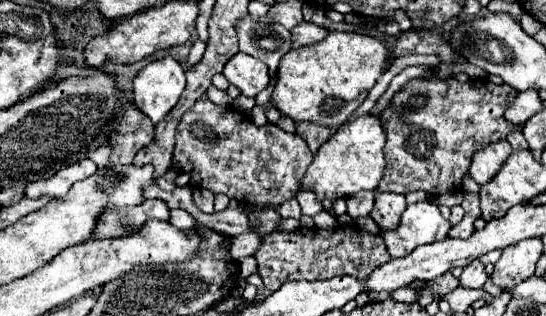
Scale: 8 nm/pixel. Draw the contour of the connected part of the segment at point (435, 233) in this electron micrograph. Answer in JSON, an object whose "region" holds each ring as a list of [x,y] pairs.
{"region":[[[417,202],[407,206],[395,232],[383,232],[381,236],[391,258],[403,258],[417,246],[443,240],[449,228],[449,220],[439,214],[439,208],[433,202]]]}

